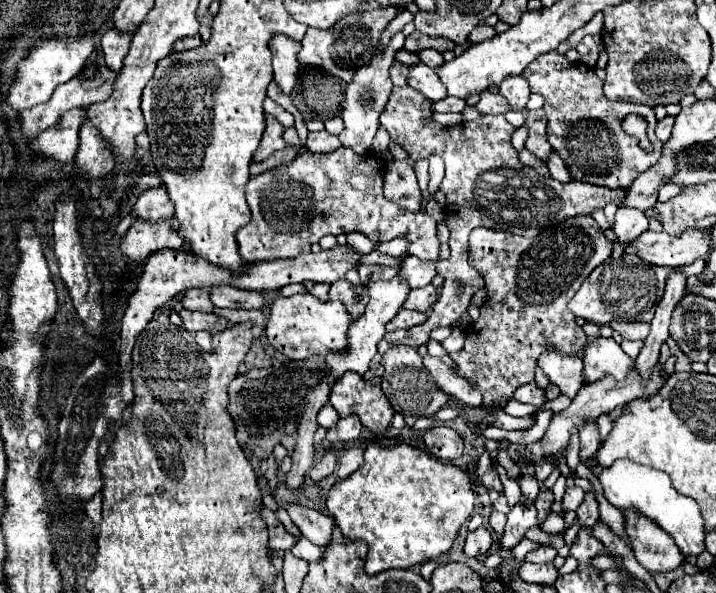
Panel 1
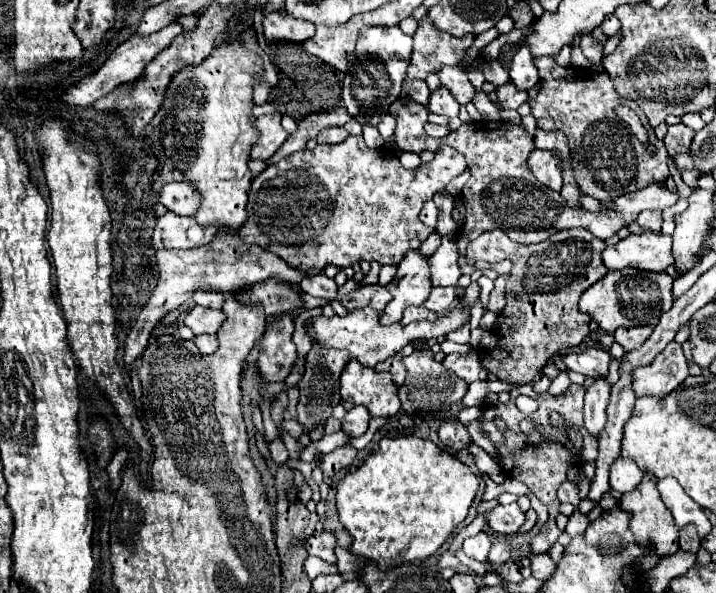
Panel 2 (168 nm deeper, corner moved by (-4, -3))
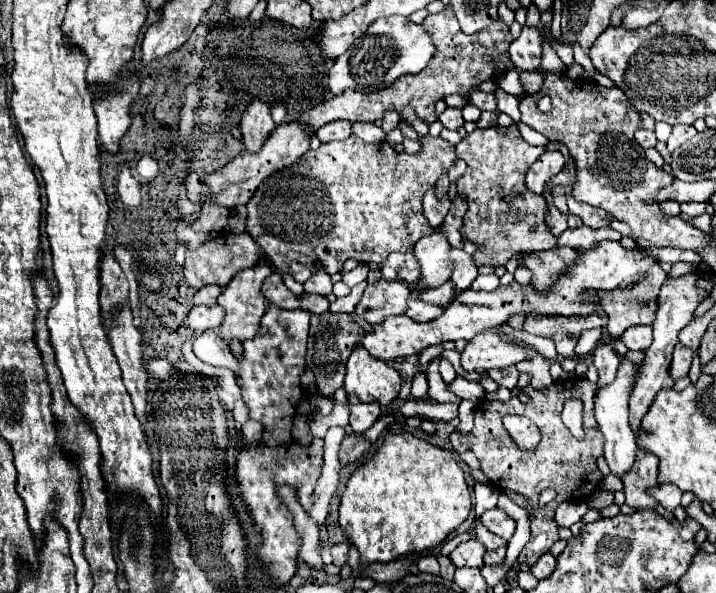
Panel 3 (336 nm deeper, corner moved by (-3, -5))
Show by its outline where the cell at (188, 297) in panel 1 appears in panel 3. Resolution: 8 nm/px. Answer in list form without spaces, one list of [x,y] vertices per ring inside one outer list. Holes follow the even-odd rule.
[[[204,286],[194,294],[194,304],[204,304],[204,306],[214,306],[216,298],[222,294],[222,286]]]

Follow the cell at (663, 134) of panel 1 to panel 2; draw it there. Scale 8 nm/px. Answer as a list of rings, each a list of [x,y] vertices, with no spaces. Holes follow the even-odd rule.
[[[681,122],[669,126],[669,130],[667,130],[665,138],[663,138],[669,156],[673,156],[673,154],[677,154],[677,152],[685,152],[685,150],[691,146],[693,136],[695,136],[695,132],[693,132],[689,126],[681,124]]]

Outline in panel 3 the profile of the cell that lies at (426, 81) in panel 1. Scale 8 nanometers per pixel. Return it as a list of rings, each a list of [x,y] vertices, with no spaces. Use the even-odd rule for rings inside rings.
[[[446,108],[446,110],[438,116],[438,120],[440,120],[446,128],[450,128],[450,130],[458,130],[458,128],[464,126],[464,118],[462,118],[462,110],[460,110],[460,108]]]

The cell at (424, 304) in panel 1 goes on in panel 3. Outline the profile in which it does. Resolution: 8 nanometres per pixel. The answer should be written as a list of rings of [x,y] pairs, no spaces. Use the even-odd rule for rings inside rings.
[[[448,280],[444,282],[442,286],[436,286],[436,288],[430,288],[430,290],[422,290],[420,292],[420,298],[426,300],[426,302],[432,302],[432,304],[438,304],[438,306],[448,306],[456,296],[456,290],[454,290],[454,284]]]

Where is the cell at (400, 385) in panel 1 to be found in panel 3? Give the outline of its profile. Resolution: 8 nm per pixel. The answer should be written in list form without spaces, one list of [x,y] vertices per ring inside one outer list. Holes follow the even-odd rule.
[[[458,376],[452,384],[450,384],[450,390],[456,394],[456,396],[460,396],[462,400],[470,400],[470,402],[474,402],[474,404],[478,404],[480,400],[484,400],[484,388],[478,384],[478,382],[470,382],[470,380],[466,380],[466,378],[462,378],[462,376]]]

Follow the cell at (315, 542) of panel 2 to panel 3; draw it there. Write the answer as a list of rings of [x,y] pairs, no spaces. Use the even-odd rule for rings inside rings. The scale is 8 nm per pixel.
[[[342,542],[342,544],[336,544],[332,548],[332,556],[334,556],[334,564],[336,566],[344,566],[348,562],[348,550],[350,550],[350,544],[348,542]]]

